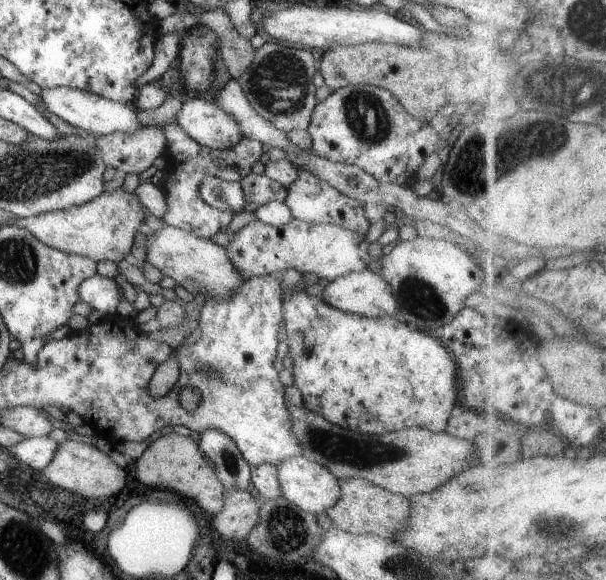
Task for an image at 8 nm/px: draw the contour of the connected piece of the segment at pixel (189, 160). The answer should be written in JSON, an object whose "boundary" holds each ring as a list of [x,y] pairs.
{"boundary":[[[169,124],[164,130],[167,140],[167,170],[170,179],[161,189],[168,205],[168,211],[162,218],[171,227],[191,232],[200,238],[210,240],[213,235],[223,233],[235,216],[233,212],[222,212],[215,209],[199,195],[201,182],[209,176],[223,177],[228,182],[240,182],[252,171],[253,163],[257,163],[263,155],[262,143],[243,136],[241,141],[227,151],[211,151],[199,145],[179,124]]]}

